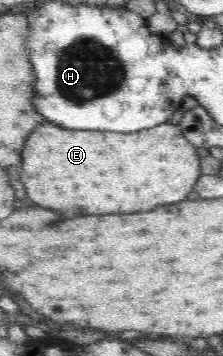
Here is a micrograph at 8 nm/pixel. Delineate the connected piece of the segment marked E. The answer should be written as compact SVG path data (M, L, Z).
M160 123L160 126L153 126L148 130L141 130L136 134L112 134L112 132L98 132L98 130L90 130L90 132L84 132L84 130L64 130L54 124L40 124L38 128L34 129L28 135L23 149L21 150L21 166L22 173L19 174L19 180L24 182L25 190L28 194L28 198L36 204L36 206L44 206L44 208L50 208L50 210L58 210L64 218L74 218L74 216L86 216L86 214L114 214L114 212L142 212L142 210L152 210L160 204L174 204L174 202L182 202L186 200L186 196L193 190L193 186L197 181L197 178L201 174L200 170L200 158L203 155L203 151L194 146L191 142L188 142L187 138L184 138L183 131L180 126L170 125L170 123Z

